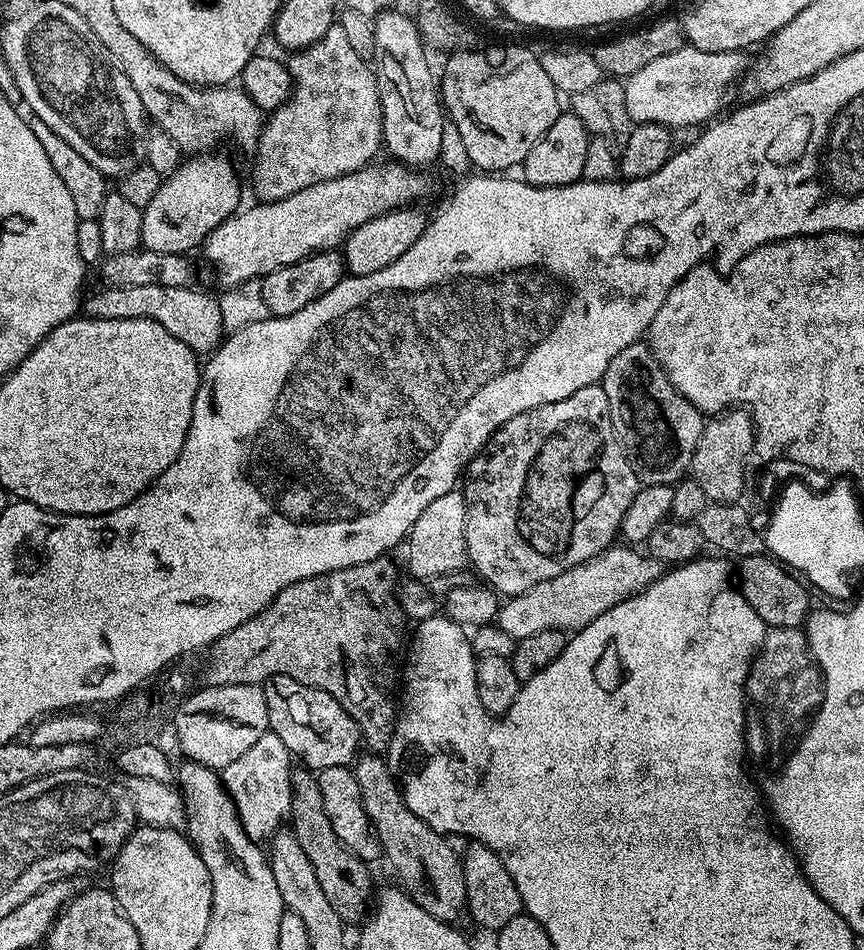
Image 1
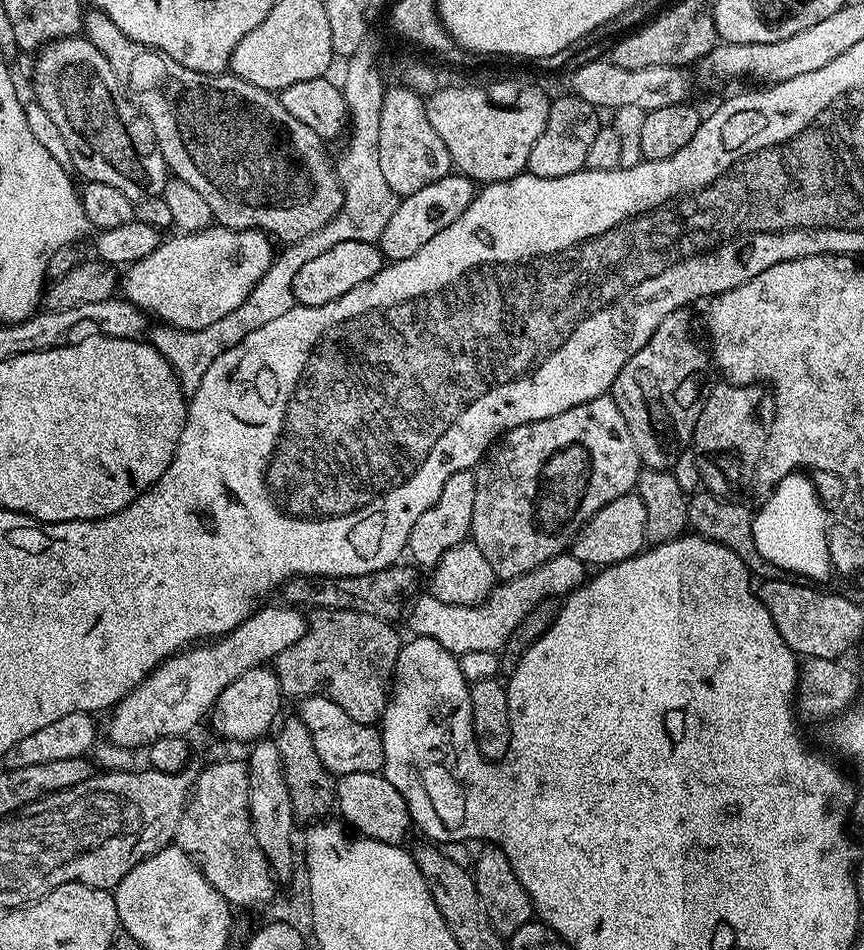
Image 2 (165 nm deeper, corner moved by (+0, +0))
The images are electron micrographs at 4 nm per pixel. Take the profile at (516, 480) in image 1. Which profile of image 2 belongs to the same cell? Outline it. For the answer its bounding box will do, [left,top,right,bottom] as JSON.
[470,394,642,581]

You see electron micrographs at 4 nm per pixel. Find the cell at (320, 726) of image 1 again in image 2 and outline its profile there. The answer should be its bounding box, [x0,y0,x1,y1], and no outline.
[298,696,384,778]

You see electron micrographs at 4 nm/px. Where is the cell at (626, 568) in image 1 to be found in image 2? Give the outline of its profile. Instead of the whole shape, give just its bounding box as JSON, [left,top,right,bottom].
[406,554,586,658]

